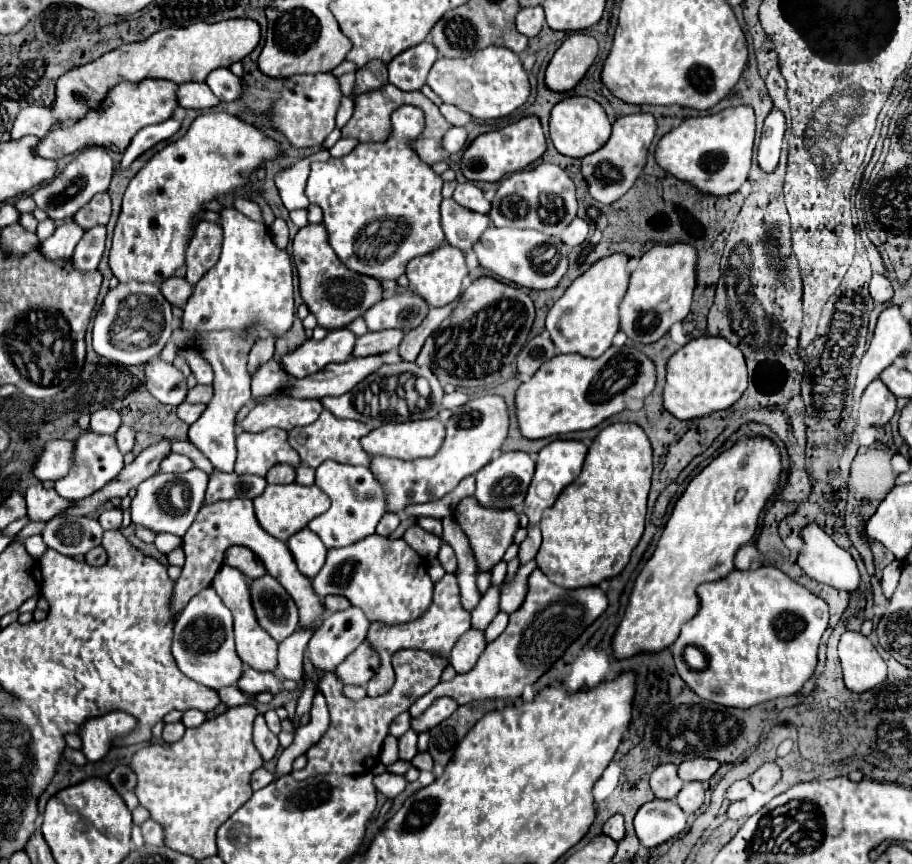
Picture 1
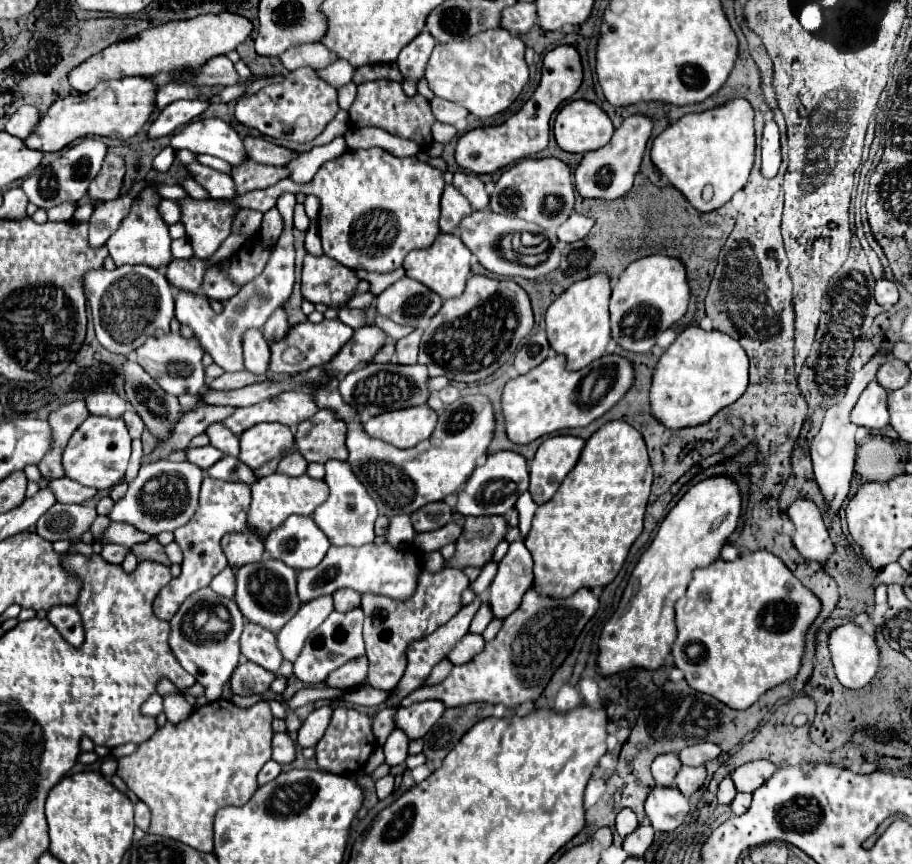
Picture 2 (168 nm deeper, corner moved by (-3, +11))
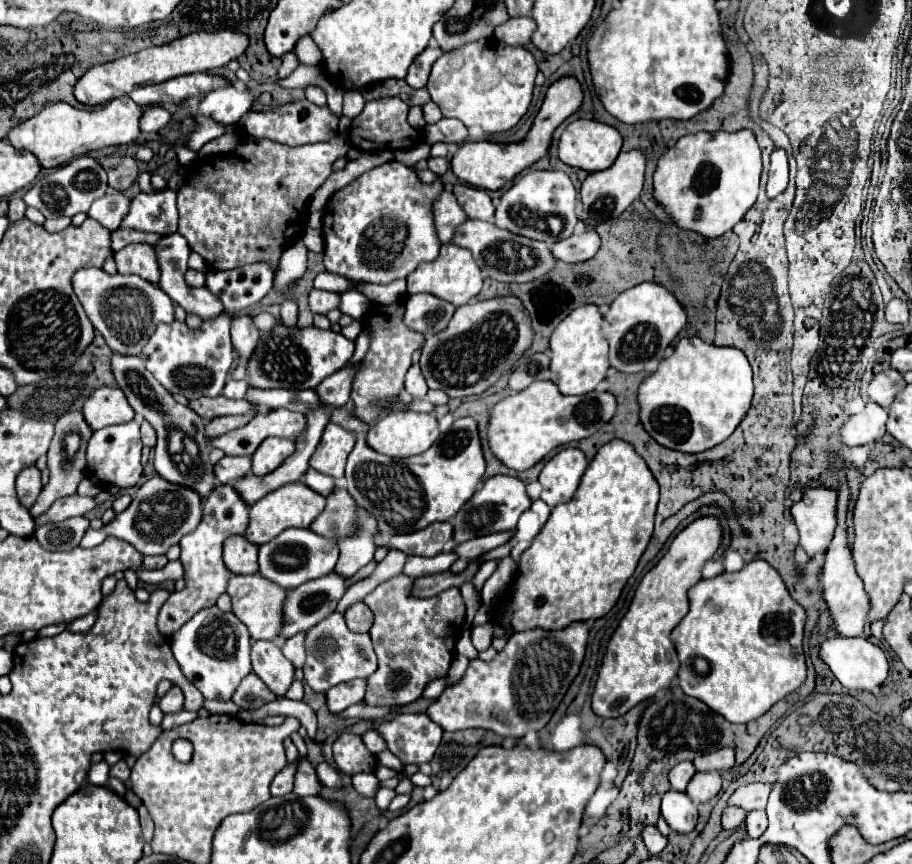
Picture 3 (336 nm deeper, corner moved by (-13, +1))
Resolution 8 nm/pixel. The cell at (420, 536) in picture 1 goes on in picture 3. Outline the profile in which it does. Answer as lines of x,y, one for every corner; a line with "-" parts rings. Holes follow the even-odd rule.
503,531
503,533
491,533
491,535
483,535
479,539
471,539
469,543
461,543
455,547
455,553
461,557
461,559
477,559
479,555
499,547
499,545
505,545
511,537
515,535
515,531

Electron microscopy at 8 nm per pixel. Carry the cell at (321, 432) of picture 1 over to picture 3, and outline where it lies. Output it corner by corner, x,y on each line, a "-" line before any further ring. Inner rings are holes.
329,423
309,463
315,471
325,473
333,479
341,479
345,473
347,457
353,447
355,447
355,433
335,423

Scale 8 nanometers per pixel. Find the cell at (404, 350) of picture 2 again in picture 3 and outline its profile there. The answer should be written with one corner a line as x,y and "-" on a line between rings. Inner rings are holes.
413,365
413,367
407,371
405,391
407,391
407,395
413,397
413,399
425,399
425,395
427,395
429,389
427,389
427,383
425,383
425,379
423,379
423,375
421,375
419,365

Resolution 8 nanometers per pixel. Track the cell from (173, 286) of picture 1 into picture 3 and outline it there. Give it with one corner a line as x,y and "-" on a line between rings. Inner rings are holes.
189,269
185,273
185,281
191,287
203,287
205,285
205,273
203,271
195,271
195,269

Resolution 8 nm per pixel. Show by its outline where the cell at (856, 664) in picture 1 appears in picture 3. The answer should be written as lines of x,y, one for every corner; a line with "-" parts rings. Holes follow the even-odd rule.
835,637
827,639
819,645
819,657
821,661
833,671
833,675
839,679
839,683
847,689
861,689
861,691
875,691
881,687
881,683
887,679
889,663
885,653
873,645
865,637

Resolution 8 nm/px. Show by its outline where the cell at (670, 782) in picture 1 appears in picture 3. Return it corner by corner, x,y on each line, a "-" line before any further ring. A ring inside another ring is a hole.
683,761
679,765
675,765
671,771
669,771
669,783
671,783
671,789
675,791
685,791
687,783
691,781
691,777
695,775
695,767
691,761

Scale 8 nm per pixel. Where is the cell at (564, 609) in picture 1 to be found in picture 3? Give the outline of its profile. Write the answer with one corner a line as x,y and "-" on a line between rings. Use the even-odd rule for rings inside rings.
573,623
561,631
533,629
513,633
505,649
489,663
473,659
465,677
457,685
447,687
427,709
427,717
439,723
443,731
481,727
515,739
523,739
527,731
543,729
579,673
587,635
587,623

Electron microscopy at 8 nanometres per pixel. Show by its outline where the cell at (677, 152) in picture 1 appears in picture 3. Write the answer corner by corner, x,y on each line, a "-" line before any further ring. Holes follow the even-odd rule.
751,131
695,133
679,139
657,161
653,197
669,219
707,239
731,231
753,207
761,177
761,149

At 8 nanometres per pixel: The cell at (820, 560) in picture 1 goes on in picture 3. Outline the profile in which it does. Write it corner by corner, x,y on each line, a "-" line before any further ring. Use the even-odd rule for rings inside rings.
809,487
801,501
791,507
791,515
799,529
799,545
807,555
825,553
833,533
837,515
837,489

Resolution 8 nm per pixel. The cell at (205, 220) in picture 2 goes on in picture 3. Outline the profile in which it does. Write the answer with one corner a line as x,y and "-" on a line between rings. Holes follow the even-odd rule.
235,131
239,137
239,145
221,155
213,155
207,159
197,157
193,165
189,165
189,179
177,191
177,209
179,209
179,233
187,239
189,247
199,253
211,271
229,271
249,263
267,263
273,271
279,269
279,255
283,247
297,239
307,225
309,215
309,199
311,195
325,183
325,179
333,173
333,163
339,157
347,155
351,147
349,139
343,135
335,135
331,141
289,147
269,139
255,139
243,131

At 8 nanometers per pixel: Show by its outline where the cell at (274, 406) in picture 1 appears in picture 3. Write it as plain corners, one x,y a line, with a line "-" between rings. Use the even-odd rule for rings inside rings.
275,409
275,411
259,413
245,427
209,439
209,443
221,449
225,455
251,457
267,437
295,439
303,429
305,429
305,415
287,409

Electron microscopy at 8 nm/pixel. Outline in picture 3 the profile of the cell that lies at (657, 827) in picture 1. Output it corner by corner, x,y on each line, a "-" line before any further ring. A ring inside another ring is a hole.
667,791
663,795
661,813
669,827
677,833
689,833
697,825
697,807
691,803
691,799
685,793
679,791

